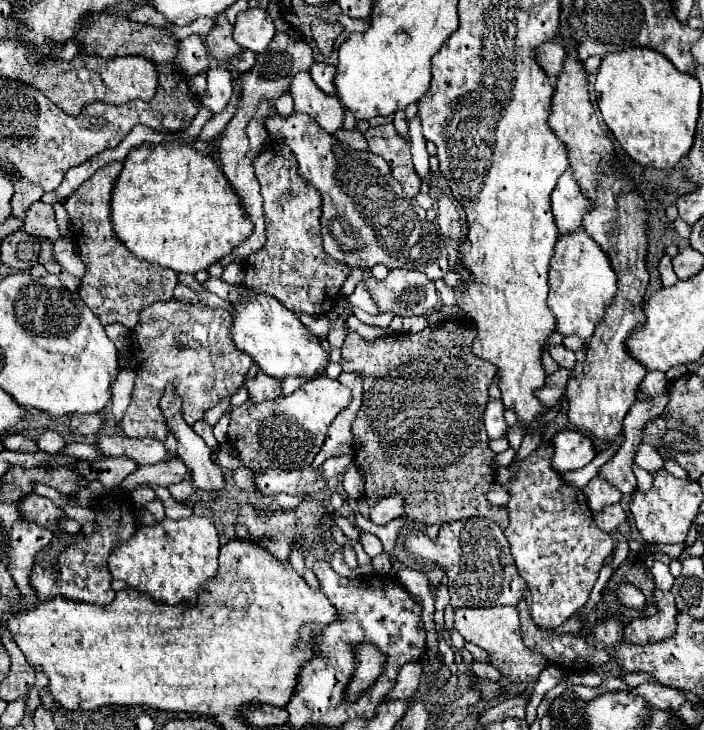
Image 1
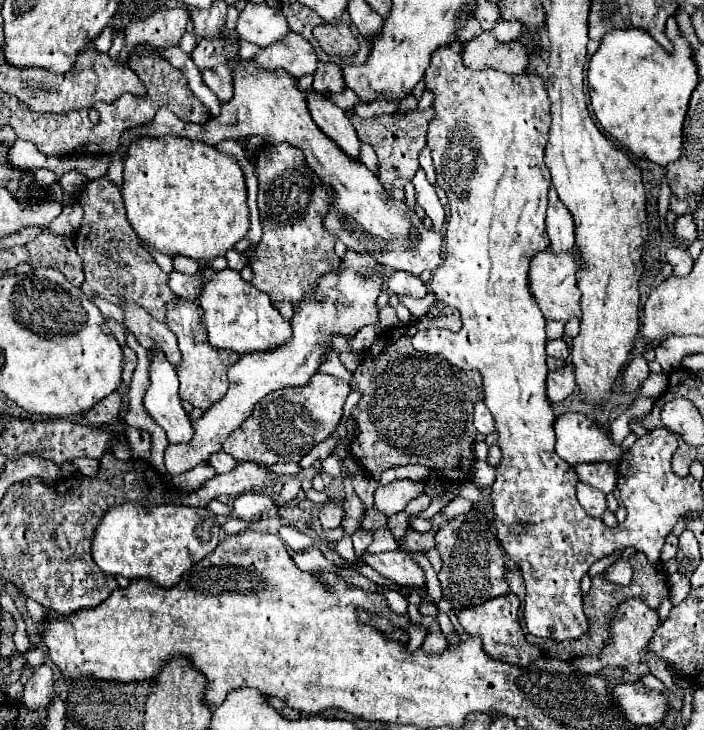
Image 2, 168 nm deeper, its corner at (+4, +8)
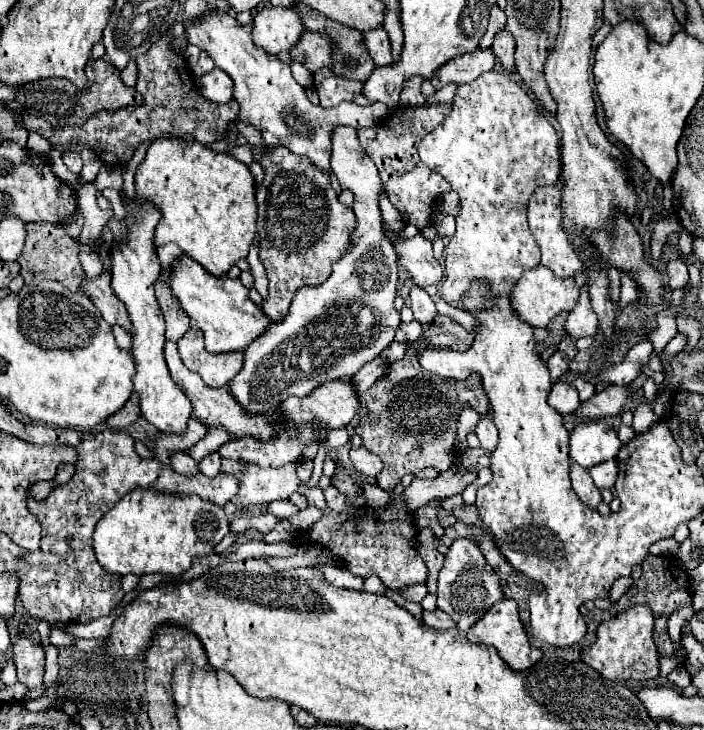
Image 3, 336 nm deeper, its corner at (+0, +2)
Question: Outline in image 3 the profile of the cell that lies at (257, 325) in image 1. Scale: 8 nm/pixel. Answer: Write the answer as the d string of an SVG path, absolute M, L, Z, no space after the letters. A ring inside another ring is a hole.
M181 256L181 260L171 268L169 286L179 300L181 308L195 320L195 324L203 330L205 348L211 354L225 354L225 352L241 352L245 350L269 324L269 316L265 316L263 308L257 306L249 298L249 290L241 284L239 278L227 276L211 276L199 262L191 256Z

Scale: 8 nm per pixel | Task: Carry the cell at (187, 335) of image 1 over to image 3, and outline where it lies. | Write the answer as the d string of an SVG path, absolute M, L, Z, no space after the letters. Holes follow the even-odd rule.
M191 326L189 332L179 340L179 354L183 364L197 372L203 382L211 388L223 388L243 366L243 352L231 354L209 354L205 352L203 336L197 326Z

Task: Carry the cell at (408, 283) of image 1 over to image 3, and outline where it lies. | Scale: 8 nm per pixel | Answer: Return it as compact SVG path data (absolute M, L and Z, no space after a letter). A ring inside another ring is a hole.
M411 286L409 304L411 304L411 310L413 310L415 320L419 320L419 322L423 322L423 324L431 324L433 318L437 316L433 298L431 298L423 288L419 288L419 286Z

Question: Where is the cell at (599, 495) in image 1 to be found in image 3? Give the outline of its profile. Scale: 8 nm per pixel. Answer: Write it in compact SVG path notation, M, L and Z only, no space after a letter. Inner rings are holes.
M609 460L609 462L597 464L597 466L589 468L589 474L599 490L605 490L605 488L611 490L615 484L615 478L617 478L617 462Z

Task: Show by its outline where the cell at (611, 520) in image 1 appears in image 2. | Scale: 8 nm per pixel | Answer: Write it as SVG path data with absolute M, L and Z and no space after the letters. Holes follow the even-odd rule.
M577 482L577 500L585 508L585 512L595 518L601 518L607 510L605 494L593 486L587 486L585 482Z

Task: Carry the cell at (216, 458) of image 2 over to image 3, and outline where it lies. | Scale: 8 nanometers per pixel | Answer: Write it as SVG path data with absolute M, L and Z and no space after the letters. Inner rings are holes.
M213 452L213 454L209 454L205 460L199 462L199 468L201 468L201 472L203 472L205 476L215 478L215 476L221 472L221 462L223 462L221 454L219 454L219 452Z

